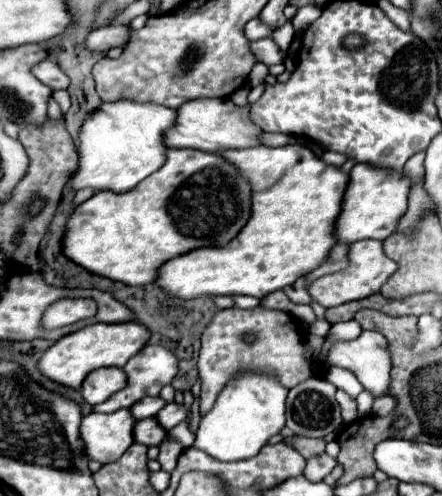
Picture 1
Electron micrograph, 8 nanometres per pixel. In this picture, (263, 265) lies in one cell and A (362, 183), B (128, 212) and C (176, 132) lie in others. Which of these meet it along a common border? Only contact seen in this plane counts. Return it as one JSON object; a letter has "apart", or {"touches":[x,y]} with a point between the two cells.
{"A":{"touches":[340,209]},"B":{"touches":[237,232]},"C":{"touches":[237,148]}}

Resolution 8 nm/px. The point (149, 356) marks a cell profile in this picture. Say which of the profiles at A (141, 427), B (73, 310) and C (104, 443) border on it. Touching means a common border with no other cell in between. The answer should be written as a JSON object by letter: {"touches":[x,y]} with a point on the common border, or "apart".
{"A":"apart","B":"apart","C":{"touches":[112,411]}}

